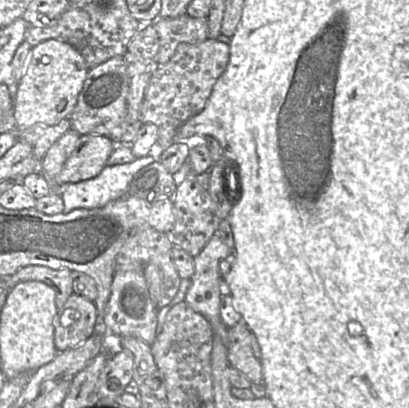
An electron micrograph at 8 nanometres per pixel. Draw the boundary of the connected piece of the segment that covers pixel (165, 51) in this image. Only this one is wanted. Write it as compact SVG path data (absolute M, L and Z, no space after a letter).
M184 14L177 18L158 17L153 22L158 34L159 65L166 64L180 43L196 44L208 38L208 19Z

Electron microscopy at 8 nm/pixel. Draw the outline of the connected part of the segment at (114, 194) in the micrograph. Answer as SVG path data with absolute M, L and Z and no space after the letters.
M151 150L149 155L136 158L132 162L106 166L95 178L63 185L57 190L64 203L63 213L69 213L70 211L79 208L101 208L110 201L125 197L128 193L128 189L134 175L143 167L153 163L157 159L159 160L159 158L160 154L157 154L154 150Z

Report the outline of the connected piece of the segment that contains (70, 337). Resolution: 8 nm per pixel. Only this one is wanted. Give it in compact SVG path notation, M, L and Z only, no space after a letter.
M72 293L64 305L57 309L54 320L54 344L57 352L75 348L95 333L97 324L97 310L94 302Z

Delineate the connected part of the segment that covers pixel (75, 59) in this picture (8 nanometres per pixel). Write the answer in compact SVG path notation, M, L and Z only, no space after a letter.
M49 39L34 46L14 100L16 128L27 128L35 124L51 126L69 117L77 104L88 71L81 53L66 42Z

